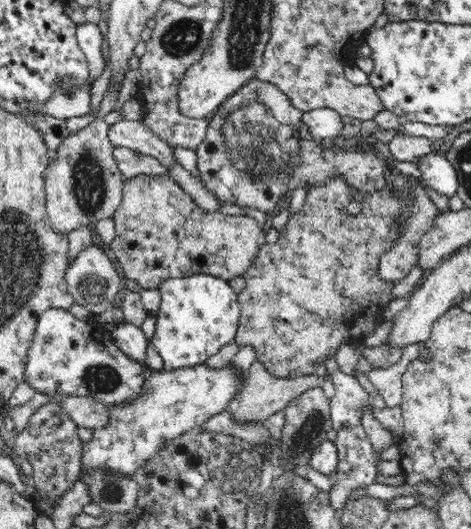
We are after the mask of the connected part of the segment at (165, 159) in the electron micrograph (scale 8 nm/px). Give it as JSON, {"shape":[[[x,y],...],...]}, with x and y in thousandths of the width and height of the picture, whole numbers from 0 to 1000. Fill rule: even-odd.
{"shape":[[[299,225],[251,227],[234,236],[227,257],[242,280],[265,278],[316,293],[346,314],[367,314],[376,304],[365,278],[352,267],[338,263],[327,248],[304,236]]]}

